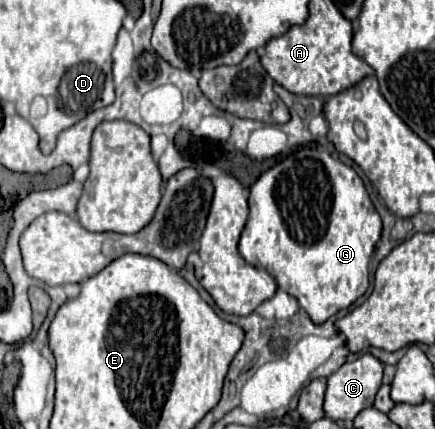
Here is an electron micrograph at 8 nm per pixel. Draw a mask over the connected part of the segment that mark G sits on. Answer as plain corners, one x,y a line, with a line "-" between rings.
300,149
260,175
250,187
248,207
250,215
238,243
240,255
246,263
266,269
316,325
366,293
368,263
382,221
352,167
326,151

